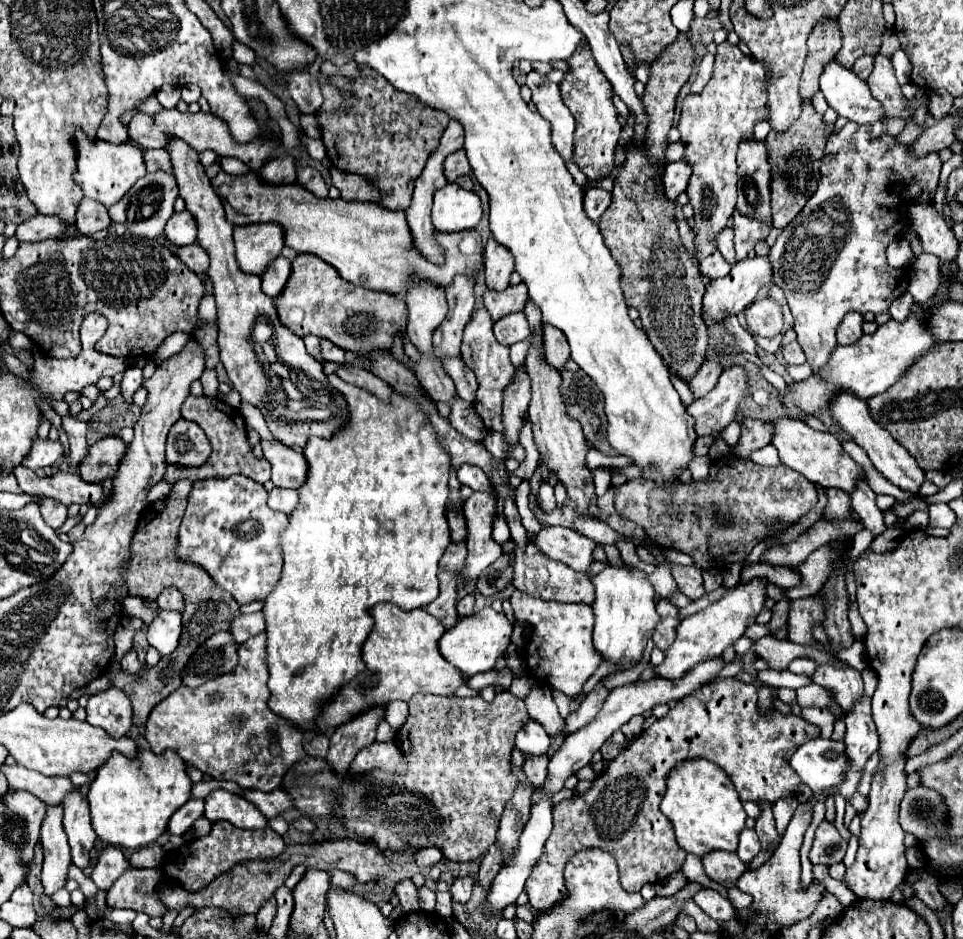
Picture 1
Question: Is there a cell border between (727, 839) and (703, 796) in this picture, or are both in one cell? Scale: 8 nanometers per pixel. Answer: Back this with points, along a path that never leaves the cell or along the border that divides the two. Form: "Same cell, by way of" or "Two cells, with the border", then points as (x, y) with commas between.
Same cell, by way of (712, 819)

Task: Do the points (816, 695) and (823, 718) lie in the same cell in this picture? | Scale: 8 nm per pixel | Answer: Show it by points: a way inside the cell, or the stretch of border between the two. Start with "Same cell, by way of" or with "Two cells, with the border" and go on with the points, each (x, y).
Two cells, with the border (802, 707), (817, 707), (829, 710), (829, 712), (833, 714), (836, 720)

